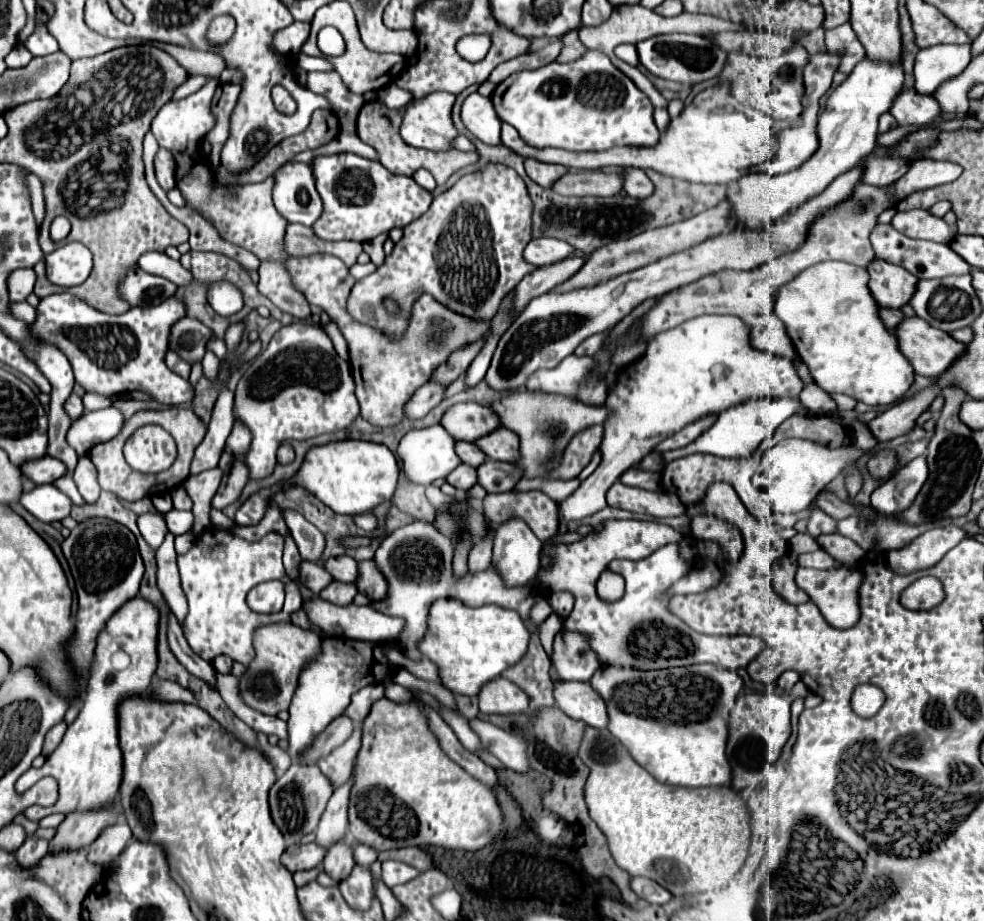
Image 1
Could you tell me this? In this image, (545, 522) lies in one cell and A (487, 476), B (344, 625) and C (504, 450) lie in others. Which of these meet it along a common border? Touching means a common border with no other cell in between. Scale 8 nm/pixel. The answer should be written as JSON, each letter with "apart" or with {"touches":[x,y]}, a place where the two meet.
{"A":{"touches":[500,492]},"B":"apart","C":"apart"}

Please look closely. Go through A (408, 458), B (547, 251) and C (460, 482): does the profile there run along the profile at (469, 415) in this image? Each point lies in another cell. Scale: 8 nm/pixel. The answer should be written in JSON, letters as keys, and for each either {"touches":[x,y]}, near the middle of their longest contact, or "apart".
{"A":{"touches":[448,432]},"B":"apart","C":"apart"}

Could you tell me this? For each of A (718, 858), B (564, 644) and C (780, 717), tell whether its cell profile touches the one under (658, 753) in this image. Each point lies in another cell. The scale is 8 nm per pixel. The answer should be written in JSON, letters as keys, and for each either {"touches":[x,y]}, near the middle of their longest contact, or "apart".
{"A":{"touches":[650,772]},"B":{"touches":[594,673]},"C":{"touches":[731,709]}}

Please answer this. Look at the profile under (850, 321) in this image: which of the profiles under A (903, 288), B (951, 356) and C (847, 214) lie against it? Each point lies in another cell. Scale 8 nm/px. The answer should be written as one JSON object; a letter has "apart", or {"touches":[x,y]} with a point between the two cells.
{"A":{"touches":[870,289]},"B":{"touches":[904,354]},"C":{"touches":[794,278]}}

